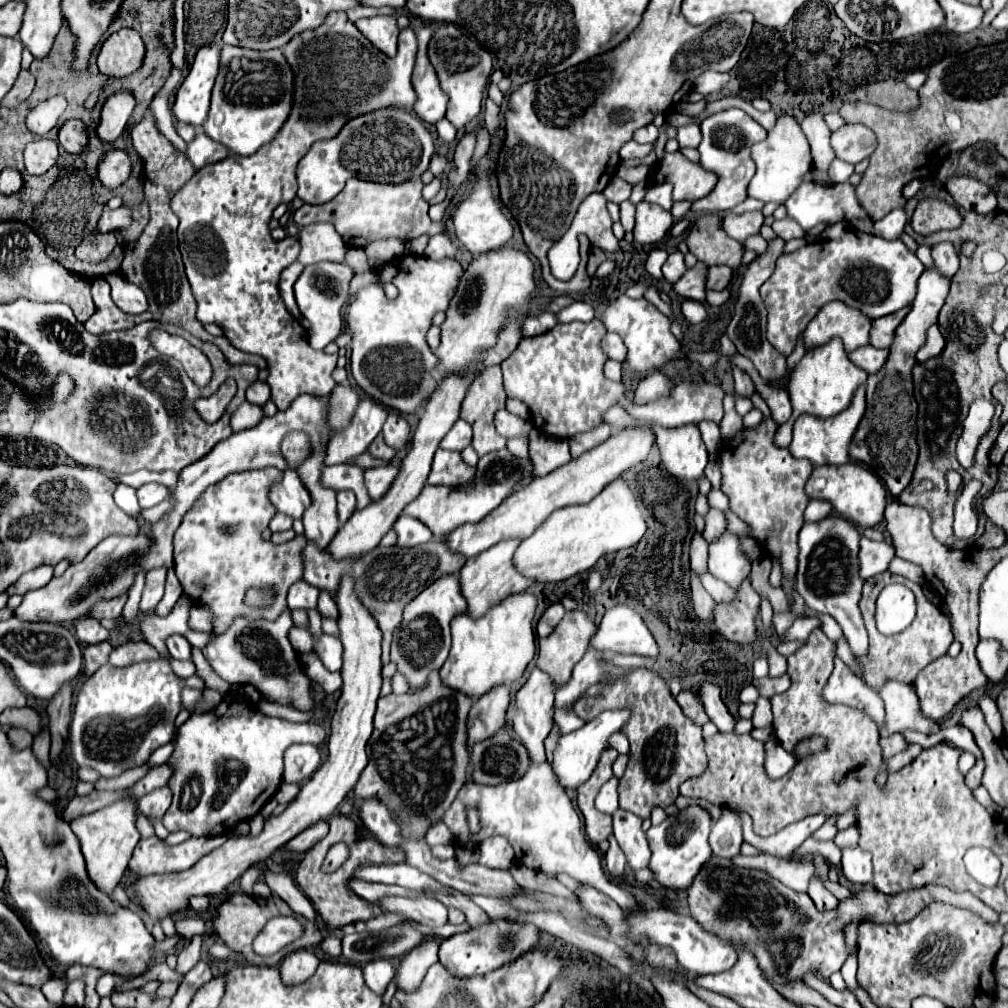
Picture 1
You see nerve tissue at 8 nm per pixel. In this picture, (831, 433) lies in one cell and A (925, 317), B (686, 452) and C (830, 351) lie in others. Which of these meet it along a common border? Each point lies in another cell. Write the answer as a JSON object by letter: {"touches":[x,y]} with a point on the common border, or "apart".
{"A":{"touches":[858,422]},"B":"apart","C":{"touches":[820,416]}}

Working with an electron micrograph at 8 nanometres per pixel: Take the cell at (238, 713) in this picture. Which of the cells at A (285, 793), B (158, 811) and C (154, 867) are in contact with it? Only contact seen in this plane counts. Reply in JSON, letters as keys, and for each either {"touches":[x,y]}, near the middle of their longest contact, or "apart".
{"A":{"touches":[278,788]},"B":{"touches":[170,802]},"C":{"touches":[208,837]}}

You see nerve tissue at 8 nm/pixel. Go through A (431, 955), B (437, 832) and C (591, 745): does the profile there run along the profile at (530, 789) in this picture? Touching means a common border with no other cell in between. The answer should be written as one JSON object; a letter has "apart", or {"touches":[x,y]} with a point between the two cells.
{"A":"apart","B":{"touches":[450,830]},"C":{"touches":[557,781]}}

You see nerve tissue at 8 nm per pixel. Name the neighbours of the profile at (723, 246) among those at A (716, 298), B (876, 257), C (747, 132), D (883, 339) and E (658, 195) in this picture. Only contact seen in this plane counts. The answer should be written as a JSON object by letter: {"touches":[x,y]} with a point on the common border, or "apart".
{"A":"apart","B":"apart","C":{"touches":[707,213]},"D":"apart","E":"apart"}

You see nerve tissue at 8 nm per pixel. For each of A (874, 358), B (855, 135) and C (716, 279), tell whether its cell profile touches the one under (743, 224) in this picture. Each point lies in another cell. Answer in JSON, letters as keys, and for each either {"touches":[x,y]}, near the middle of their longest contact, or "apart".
{"A":"apart","B":"apart","C":"apart"}

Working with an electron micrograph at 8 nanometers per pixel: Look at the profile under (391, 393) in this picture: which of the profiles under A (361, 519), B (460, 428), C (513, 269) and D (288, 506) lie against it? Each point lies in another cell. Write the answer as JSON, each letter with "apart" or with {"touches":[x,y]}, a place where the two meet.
{"A":{"touches":[428,396]},"B":"apart","C":{"touches":[455,291]},"D":"apart"}

